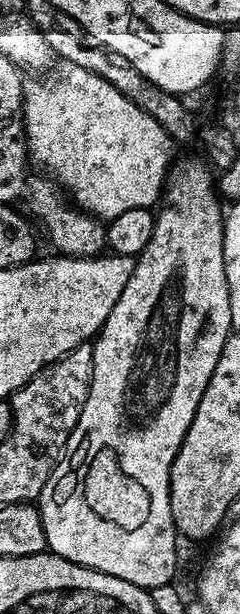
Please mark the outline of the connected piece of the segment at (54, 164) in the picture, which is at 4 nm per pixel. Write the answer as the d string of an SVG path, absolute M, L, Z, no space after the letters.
M61 62L56 68L30 78L33 79L30 82L28 79L23 86L21 116L25 120L25 145L29 147L32 165L34 167L42 166L42 168L37 168L56 181L57 185L71 199L72 205L76 206L78 210L84 210L85 213L93 215L98 220L114 218L131 208L156 207L167 185L167 175L170 173L171 163L174 161L173 146L175 147L175 142L169 137L168 132L157 123L155 116L147 116L147 112L143 112L143 108L139 108L139 104L131 104L131 100L127 100L127 96L123 96L123 92L119 92L119 88L115 88L115 84L107 84L107 80L103 80L103 76L95 76L95 72L87 72L87 68L79 68L79 64Z

